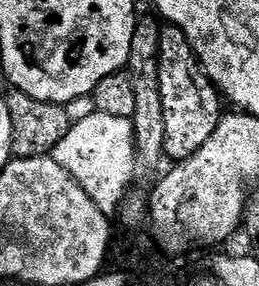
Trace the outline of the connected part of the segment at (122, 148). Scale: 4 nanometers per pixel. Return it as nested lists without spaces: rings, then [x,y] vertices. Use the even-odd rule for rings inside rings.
[[[100,112],[87,116],[87,120],[79,120],[70,125],[67,136],[55,144],[51,156],[55,164],[66,170],[77,181],[79,188],[83,188],[83,192],[95,200],[97,207],[106,216],[116,215],[130,193],[129,185],[139,167],[133,119]]]

